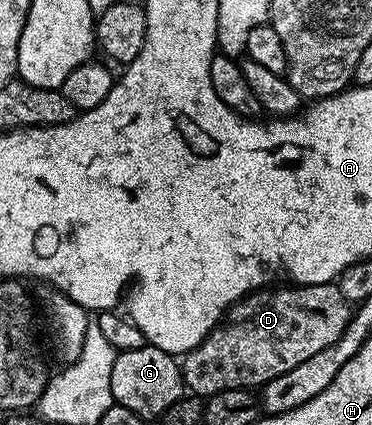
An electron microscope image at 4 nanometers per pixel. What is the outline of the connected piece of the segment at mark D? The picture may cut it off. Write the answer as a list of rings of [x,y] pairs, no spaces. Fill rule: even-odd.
[[[335,283],[257,289],[236,301],[200,345],[182,354],[183,384],[204,399],[226,389],[258,390],[277,375],[293,371],[297,363],[313,359],[317,351],[333,347],[351,322],[352,312]]]

